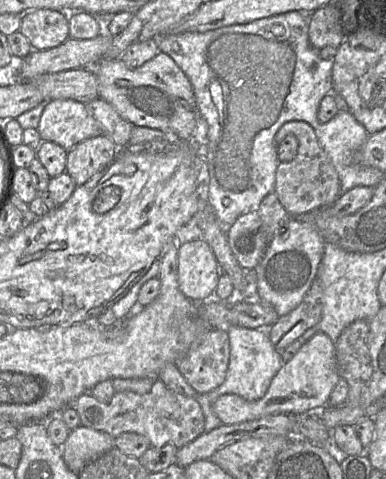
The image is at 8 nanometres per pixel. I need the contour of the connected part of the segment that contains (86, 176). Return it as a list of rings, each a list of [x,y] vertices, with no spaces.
[[[105,134],[86,139],[68,151],[66,172],[73,178],[77,186],[83,185],[114,161],[118,148],[112,139]]]

